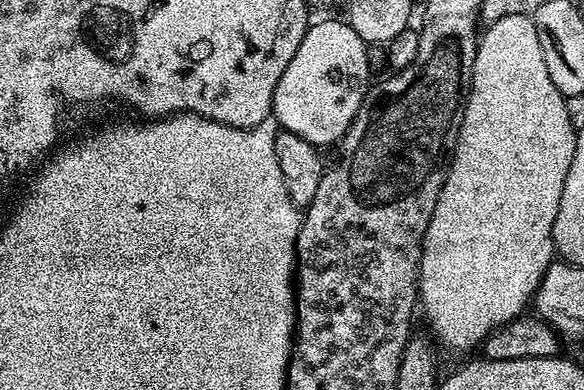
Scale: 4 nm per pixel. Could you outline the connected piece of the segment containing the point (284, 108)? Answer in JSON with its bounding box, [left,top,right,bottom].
[272,19,372,147]

